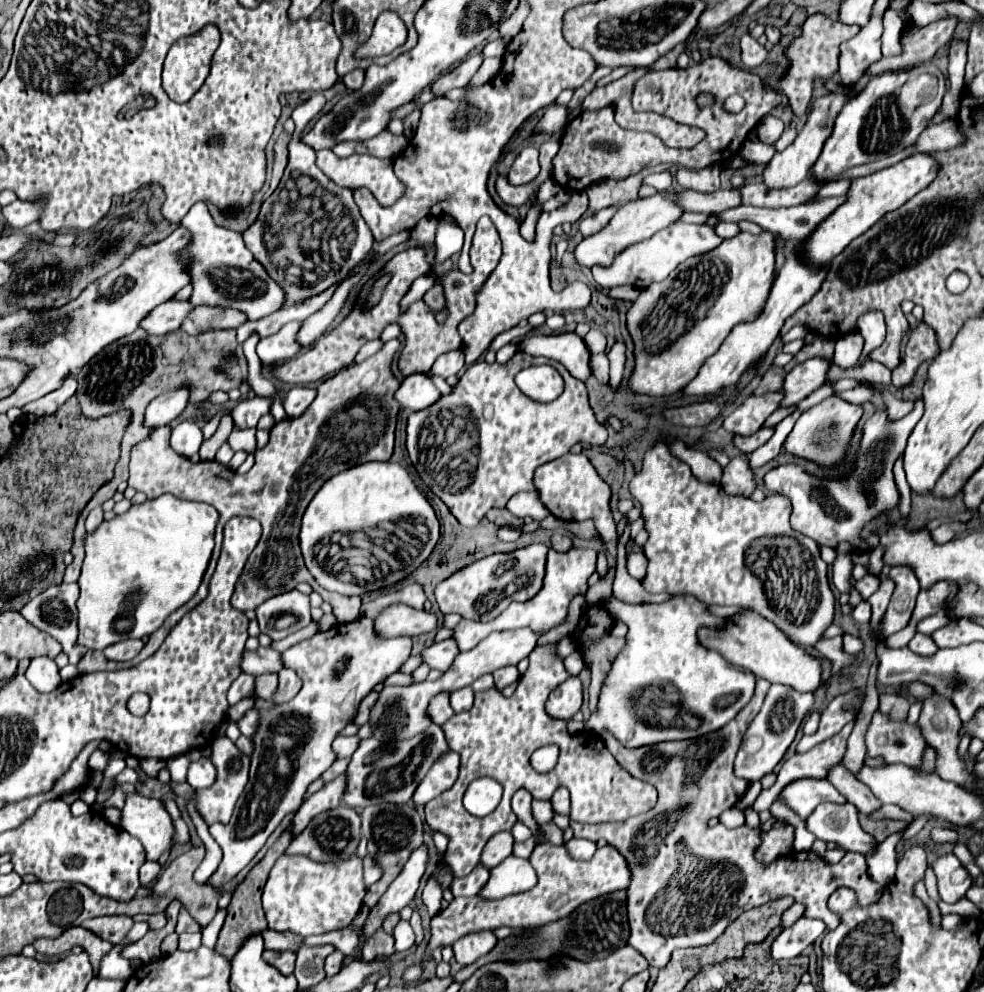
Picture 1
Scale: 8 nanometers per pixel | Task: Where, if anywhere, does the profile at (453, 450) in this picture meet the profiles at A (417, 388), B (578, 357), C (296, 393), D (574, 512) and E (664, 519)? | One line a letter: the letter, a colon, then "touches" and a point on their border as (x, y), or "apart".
A: touches (428, 406)
B: touches (553, 360)
C: apart
D: touches (543, 464)
E: apart

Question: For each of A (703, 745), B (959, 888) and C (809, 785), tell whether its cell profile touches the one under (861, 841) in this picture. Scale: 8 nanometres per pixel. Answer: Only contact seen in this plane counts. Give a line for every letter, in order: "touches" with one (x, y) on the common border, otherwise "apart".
A: touches (855, 851)
B: apart
C: touches (820, 805)

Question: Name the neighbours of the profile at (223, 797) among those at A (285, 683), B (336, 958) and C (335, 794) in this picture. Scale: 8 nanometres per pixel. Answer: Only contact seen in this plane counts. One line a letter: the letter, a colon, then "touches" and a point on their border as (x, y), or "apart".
A: apart
B: apart
C: apart

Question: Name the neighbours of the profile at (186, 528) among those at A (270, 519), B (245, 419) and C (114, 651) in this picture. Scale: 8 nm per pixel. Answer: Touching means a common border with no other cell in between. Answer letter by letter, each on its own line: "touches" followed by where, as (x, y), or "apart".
A: touches (197, 501)
B: apart
C: touches (120, 641)

